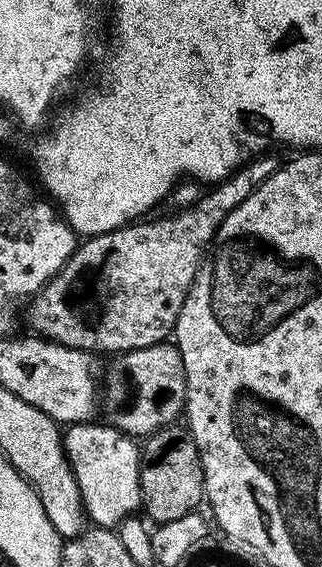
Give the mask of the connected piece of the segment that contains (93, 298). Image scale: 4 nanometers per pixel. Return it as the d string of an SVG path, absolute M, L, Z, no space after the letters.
M266 153L244 163L229 178L210 186L209 195L202 194L199 201L182 206L178 215L169 215L166 219L149 217L144 221L134 221L114 231L91 235L78 242L76 251L65 262L60 273L28 300L29 323L37 330L34 332L50 339L52 343L90 353L124 353L166 342L177 325L183 301L187 301L187 293L201 268L202 258L210 250L217 235L217 227L223 225L231 209L239 209L239 205L243 205L243 201L247 201L247 197L251 197L251 193L255 193L255 189L259 189L267 177L271 177L271 173L280 169L283 159L277 155L280 154Z

